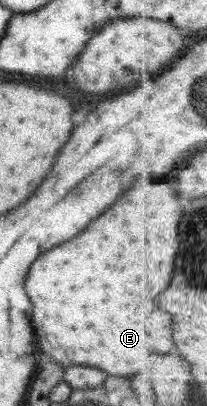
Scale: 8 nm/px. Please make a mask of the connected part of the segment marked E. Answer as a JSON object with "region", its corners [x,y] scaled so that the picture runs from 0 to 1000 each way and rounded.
{"region":[[[734,451],[734,456],[647,456],[628,461],[618,470],[599,470],[560,500],[541,510],[522,510],[493,530],[473,530],[454,544],[435,544],[396,574],[357,579],[338,594],[319,599],[290,599],[251,613],[232,613],[222,623],[203,623],[184,638],[155,643],[145,653],[145,667],[116,687],[116,712],[126,712],[126,727],[145,736],[145,791],[155,791],[155,805],[164,805],[164,825],[174,825],[174,845],[184,845],[184,860],[242,879],[261,894],[290,894],[300,904],[329,904],[329,899],[415,899],[415,904],[464,904],[464,909],[493,909],[502,919],[522,924],[560,924],[609,929],[609,924],[638,926],[638,919],[657,914],[686,914],[686,879],[715,879],[715,914],[725,914],[725,879],[754,874],[754,869],[841,869],[850,850],[841,850],[841,835],[831,835],[831,771],[792,766],[783,756],[763,756],[744,746],[744,736],[821,702],[831,692],[831,672],[841,672],[841,638],[850,638],[850,623],[870,613],[860,603],[860,549],[870,549],[870,534],[879,534],[879,500],[860,495],[860,480],[850,470],[812,456],[812,451]]]}

